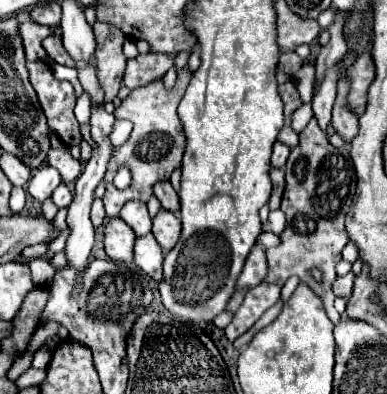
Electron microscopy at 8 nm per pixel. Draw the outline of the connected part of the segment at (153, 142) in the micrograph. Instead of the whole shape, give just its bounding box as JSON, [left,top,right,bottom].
[103,67,191,217]

